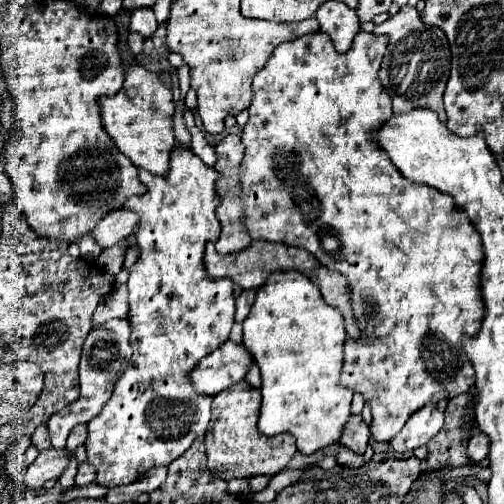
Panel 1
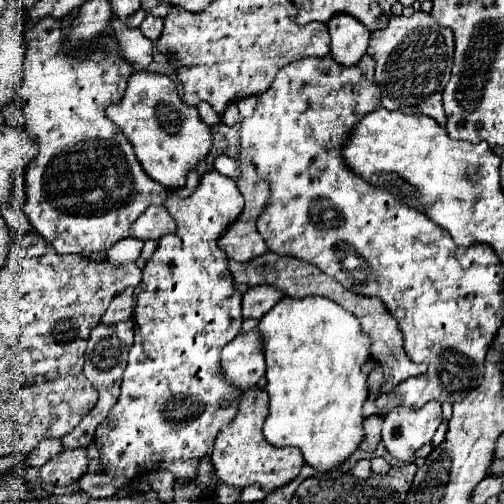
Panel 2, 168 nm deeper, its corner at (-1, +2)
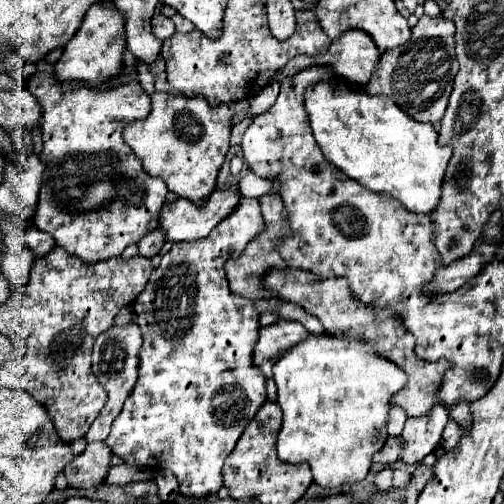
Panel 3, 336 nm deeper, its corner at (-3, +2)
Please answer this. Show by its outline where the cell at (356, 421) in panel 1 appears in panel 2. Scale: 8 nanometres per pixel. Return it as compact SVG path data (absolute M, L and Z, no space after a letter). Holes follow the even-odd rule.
M378 415L364 419L364 439L360 445L362 451L374 451L376 449L376 445L380 443L380 427L382 427L382 419Z

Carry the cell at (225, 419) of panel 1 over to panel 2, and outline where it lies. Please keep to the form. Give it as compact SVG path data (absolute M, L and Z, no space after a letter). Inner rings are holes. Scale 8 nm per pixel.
M252 387L242 395L238 413L234 415L234 421L222 429L214 441L214 453L212 463L218 481L232 485L232 487L248 487L248 485L262 485L266 493L286 485L292 481L300 467L304 465L304 457L294 447L274 447L262 437L262 423L268 415L268 393L264 389Z

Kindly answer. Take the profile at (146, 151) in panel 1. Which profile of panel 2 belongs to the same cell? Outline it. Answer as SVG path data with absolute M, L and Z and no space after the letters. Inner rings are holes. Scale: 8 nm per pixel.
M134 69L128 79L124 97L110 105L106 115L132 143L144 171L168 189L184 187L188 169L196 167L212 145L210 127L200 119L196 107L184 105L184 101L178 97L176 83L162 73Z

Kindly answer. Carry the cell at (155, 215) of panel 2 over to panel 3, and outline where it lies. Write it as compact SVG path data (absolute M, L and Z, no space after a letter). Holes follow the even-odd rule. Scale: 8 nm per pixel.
M232 185L228 189L216 189L208 197L206 205L200 207L200 209L196 205L192 205L192 201L188 201L188 199L176 199L174 203L168 203L168 205L162 207L162 211L160 211L160 229L166 233L166 237L170 241L196 241L196 239L202 239L214 229L214 225L218 225L224 217L228 217L236 209L236 205L240 203L240 197L242 195L240 195L238 185Z

